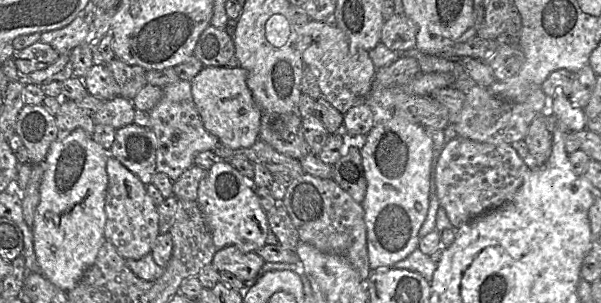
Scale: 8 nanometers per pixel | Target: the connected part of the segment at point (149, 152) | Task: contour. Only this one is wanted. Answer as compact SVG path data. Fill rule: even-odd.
M131 123L116 130L109 153L145 185L156 170L157 139L149 127Z

